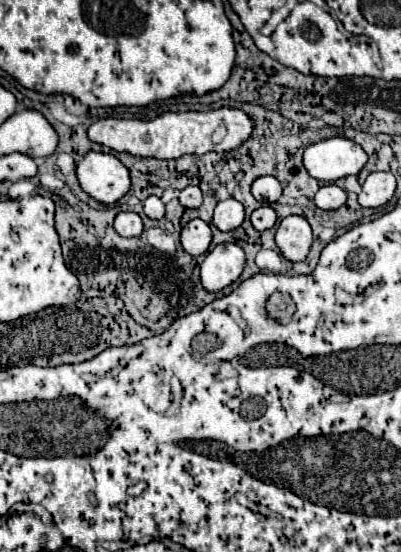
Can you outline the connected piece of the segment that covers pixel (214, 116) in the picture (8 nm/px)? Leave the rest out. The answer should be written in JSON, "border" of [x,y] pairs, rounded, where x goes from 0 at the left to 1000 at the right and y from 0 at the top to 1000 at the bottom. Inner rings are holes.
{"border":[[[551,194],[521,201],[411,201],[382,216],[247,216],[222,230],[222,252],[277,266],[282,274],[312,274],[342,284],[392,284],[392,288],[441,288],[461,277],[506,281],[521,274],[576,274],[611,259],[631,241],[631,216],[586,194]],[[561,223],[566,248],[551,259],[531,259],[531,237]]]}

